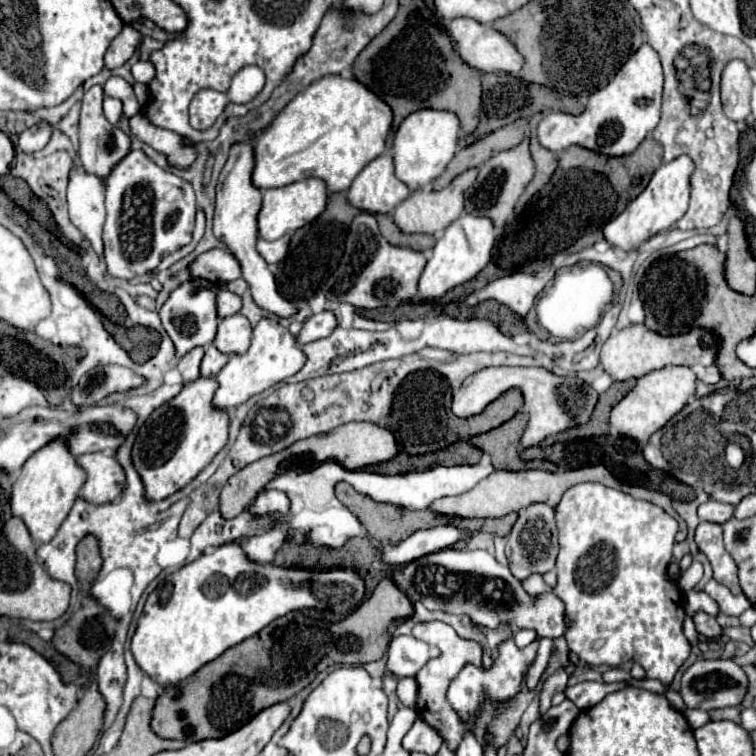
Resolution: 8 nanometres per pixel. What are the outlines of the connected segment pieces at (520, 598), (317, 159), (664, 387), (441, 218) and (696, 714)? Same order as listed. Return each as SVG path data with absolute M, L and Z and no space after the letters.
M440 550L426 554L400 570L398 586L412 598L420 600L428 610L444 610L450 614L468 614L476 626L496 628L500 622L516 622L518 628L532 628L538 636L560 638L566 632L566 608L556 594L540 594L532 600L522 582L512 576L486 550Z
M324 76L318 82L312 82L304 90L300 90L284 110L262 130L252 148L254 148L254 170L252 170L252 184L258 190L286 186L304 178L322 178L330 194L344 192L350 188L352 180L358 172L378 158L384 152L384 142L388 130L392 126L392 110L384 104L378 96L374 96L366 86L362 86L354 78L340 78L340 76Z
M666 366L642 376L636 386L612 408L609 418L609 435L628 436L638 444L646 444L648 438L660 430L674 414L678 414L688 398L696 392L696 374L686 366Z
M470 168L466 172L462 172L460 176L456 176L450 186L446 186L440 192L434 190L416 190L412 192L396 210L394 210L394 222L396 226L406 232L406 234L438 234L442 232L446 226L450 226L456 218L460 218L462 210L464 210L464 192L470 184L474 184L478 170Z
M684 710L684 718L692 728L700 728L710 720L710 712L706 712L706 710Z

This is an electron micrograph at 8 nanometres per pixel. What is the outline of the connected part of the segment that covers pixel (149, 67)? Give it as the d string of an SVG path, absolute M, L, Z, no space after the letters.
M140 60L140 62L136 62L136 64L130 68L130 72L132 72L132 78L134 78L136 82L148 84L148 82L154 78L154 64L152 64L152 62L146 62L146 60Z

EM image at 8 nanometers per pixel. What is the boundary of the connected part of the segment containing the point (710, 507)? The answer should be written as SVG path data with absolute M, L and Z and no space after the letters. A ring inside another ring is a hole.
M708 500L706 504L702 504L698 508L698 516L700 516L700 520L706 520L706 522L724 524L726 520L730 520L734 516L734 506L718 502L718 500Z

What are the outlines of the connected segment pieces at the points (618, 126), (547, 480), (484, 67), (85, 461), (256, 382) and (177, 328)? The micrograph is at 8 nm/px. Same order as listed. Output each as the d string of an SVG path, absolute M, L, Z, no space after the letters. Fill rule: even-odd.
M642 44L610 80L610 84L590 96L586 110L580 116L564 112L546 114L546 148L552 152L562 152L568 146L578 144L608 158L632 154L660 120L662 82L664 76L658 54L652 46Z
M602 464L598 466L588 466L588 468L580 468L580 470L568 470L564 474L552 474L552 472L544 472L544 470L526 470L526 472L506 472L506 470L496 470L490 476L486 476L482 482L478 482L472 490L458 494L458 496L448 496L448 498L440 498L436 500L430 508L438 514L450 514L450 516L460 516L460 518L500 518L506 516L510 512L518 512L534 502L546 502L548 506L556 506L562 498L562 494L580 482L600 482L604 486L616 488L620 492L630 494L632 498L638 500L646 500L652 502L656 506L660 506L662 510L666 510L666 514L670 514L672 518L676 518L676 522L680 524L680 530L676 534L676 542L682 542L686 538L686 522L678 516L678 512L672 508L672 502L666 494L662 492L654 492L654 490L646 490L640 486L628 486L628 484L620 484Z
M456 18L450 24L446 22L446 28L450 26L448 34L456 44L456 52L460 54L460 58L474 70L478 70L480 74L490 74L490 72L518 72L522 68L522 56L518 54L518 50L514 48L514 44L500 32L496 32L492 26L484 26L478 24L472 18Z
M92 452L76 458L86 472L80 498L86 502L112 502L124 490L124 470L112 452Z
M264 318L254 328L254 336L252 336L252 344L250 344L248 352L242 356L232 356L228 360L228 364L218 372L218 376L216 376L218 388L216 388L212 406L216 410L236 408L236 406L244 404L248 398L282 382L284 378L294 376L302 368L304 360L306 360L306 356L298 348L296 338L284 326L280 326L276 320Z
M186 280L172 292L172 296L166 300L166 304L160 310L162 326L168 332L170 340L176 346L176 358L182 358L186 352L190 352L196 346L206 346L216 336L218 316L216 316L216 292L218 286L208 286L206 280Z

